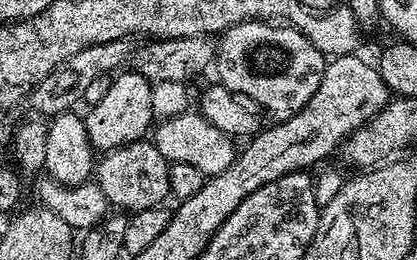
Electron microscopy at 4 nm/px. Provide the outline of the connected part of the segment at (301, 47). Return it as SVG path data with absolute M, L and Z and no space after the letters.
M248 20L242 24L236 24L226 28L219 40L219 51L215 57L215 72L219 75L220 83L230 88L231 91L239 94L247 94L248 98L253 98L255 102L264 109L274 121L280 122L291 118L319 90L319 82L325 73L327 57L297 28L290 28L280 22L270 22L267 20Z

